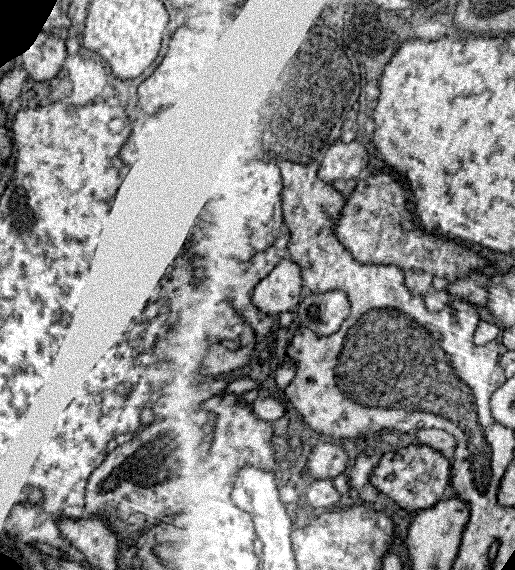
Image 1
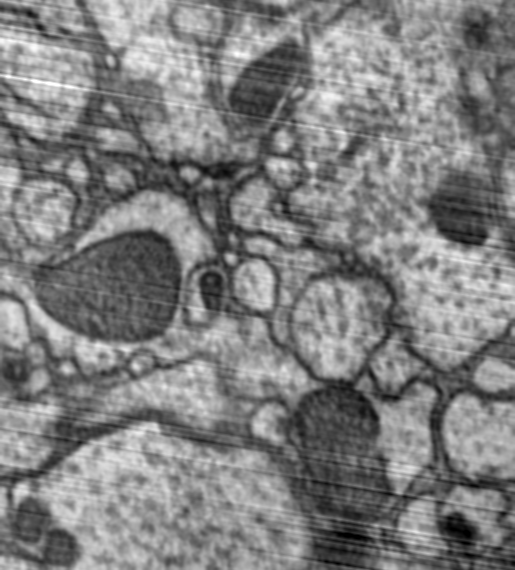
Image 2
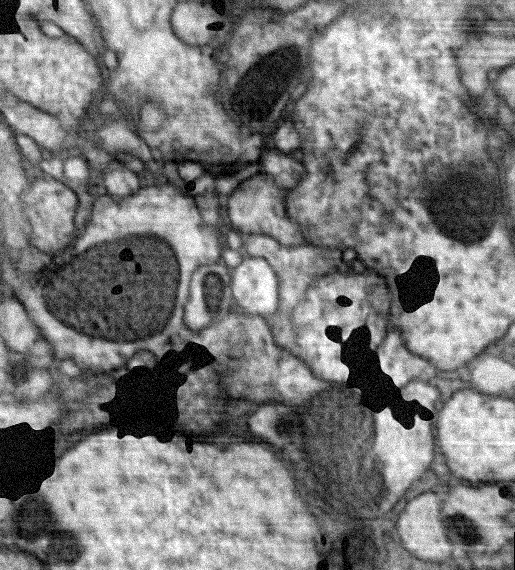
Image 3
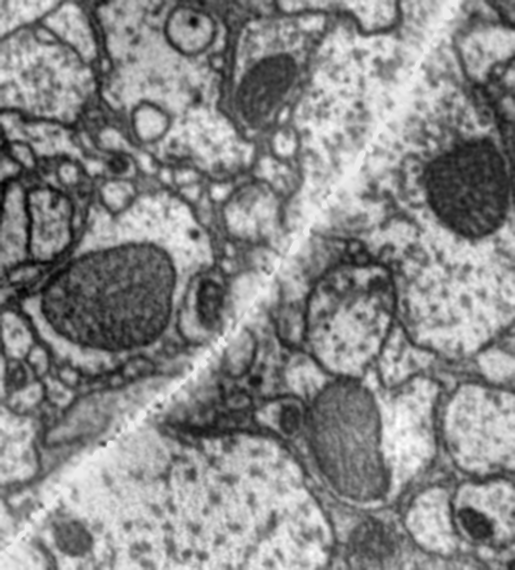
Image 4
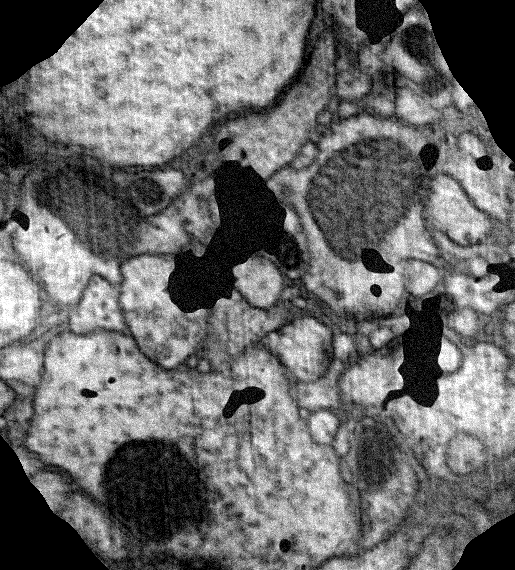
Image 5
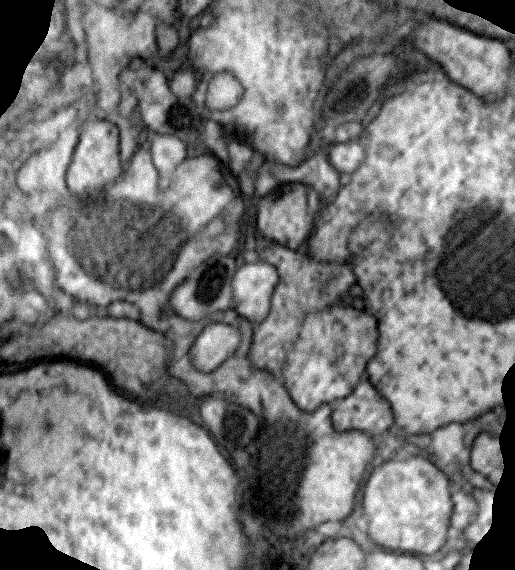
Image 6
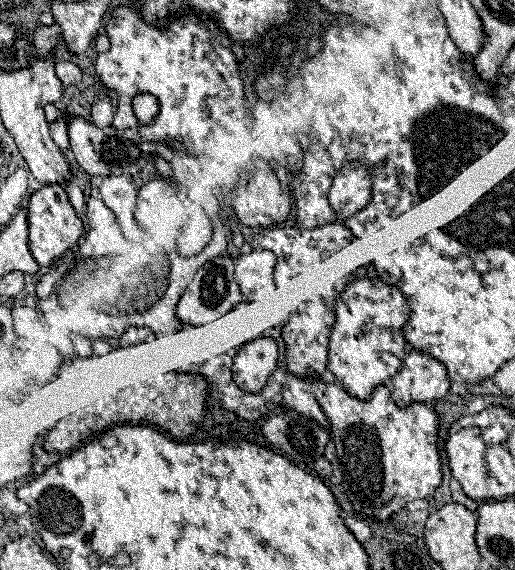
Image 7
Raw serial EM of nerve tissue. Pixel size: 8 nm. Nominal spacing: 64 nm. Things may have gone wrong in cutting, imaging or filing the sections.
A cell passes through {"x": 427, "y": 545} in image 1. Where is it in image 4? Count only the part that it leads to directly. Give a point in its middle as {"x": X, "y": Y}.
{"x": 10, "y": 250}

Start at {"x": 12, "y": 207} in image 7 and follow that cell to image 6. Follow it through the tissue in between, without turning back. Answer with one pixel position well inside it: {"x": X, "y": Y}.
{"x": 45, "y": 134}

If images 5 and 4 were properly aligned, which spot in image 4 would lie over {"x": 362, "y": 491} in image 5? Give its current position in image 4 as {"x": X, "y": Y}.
{"x": 296, "y": 65}

